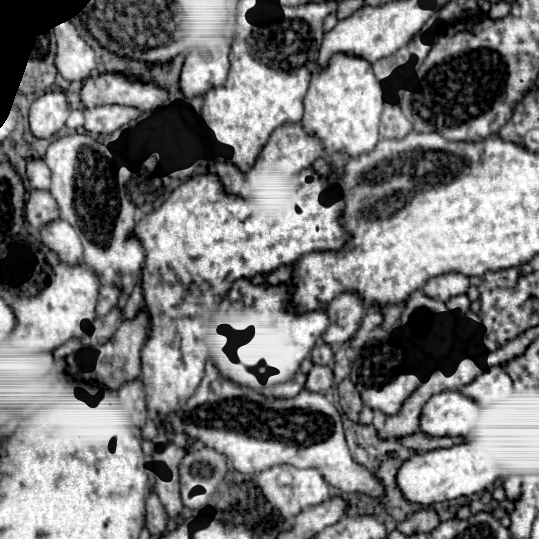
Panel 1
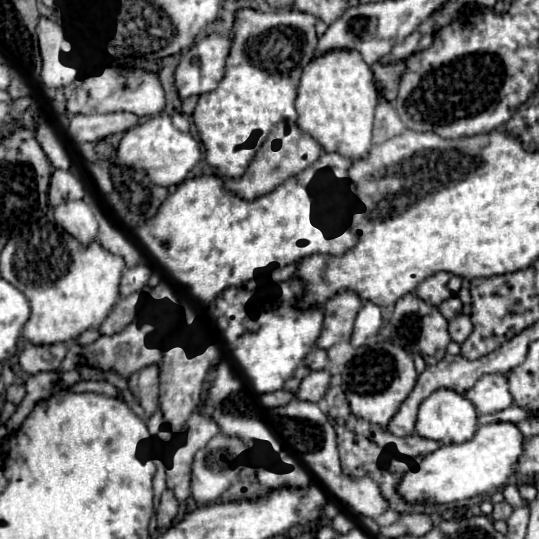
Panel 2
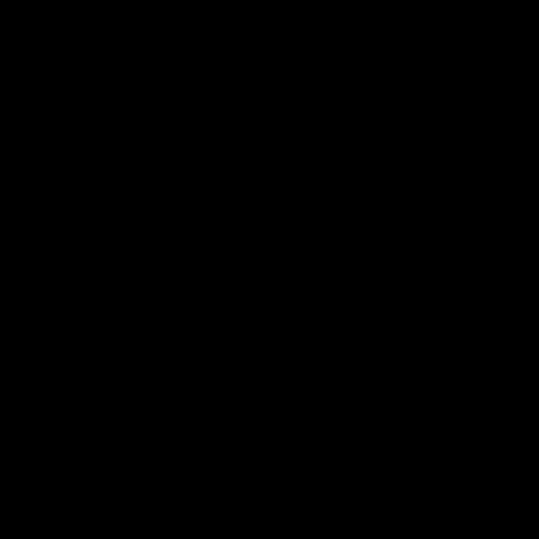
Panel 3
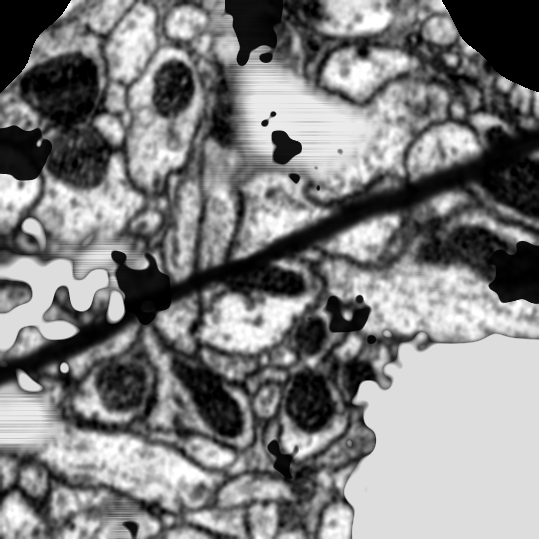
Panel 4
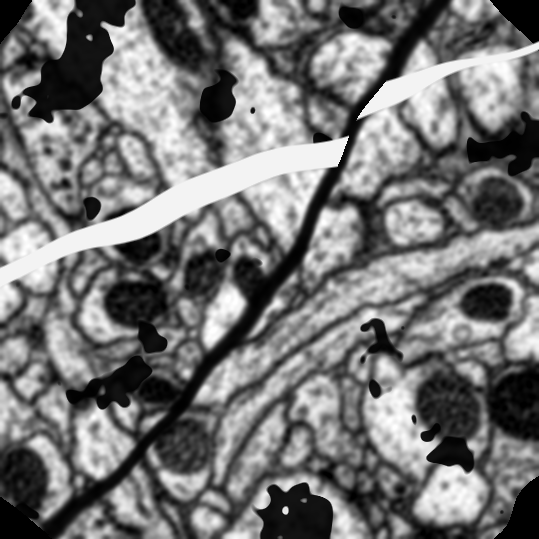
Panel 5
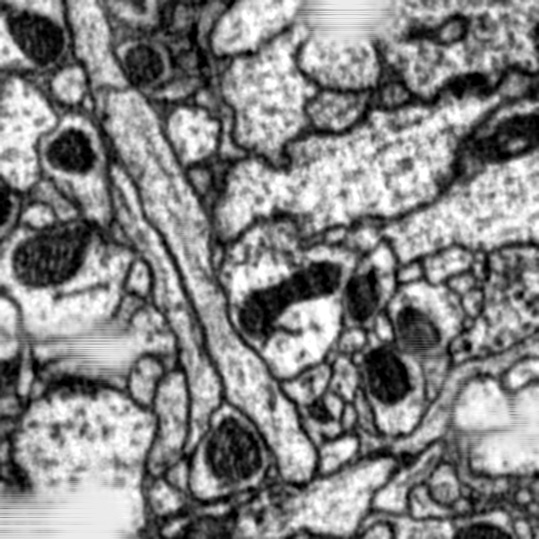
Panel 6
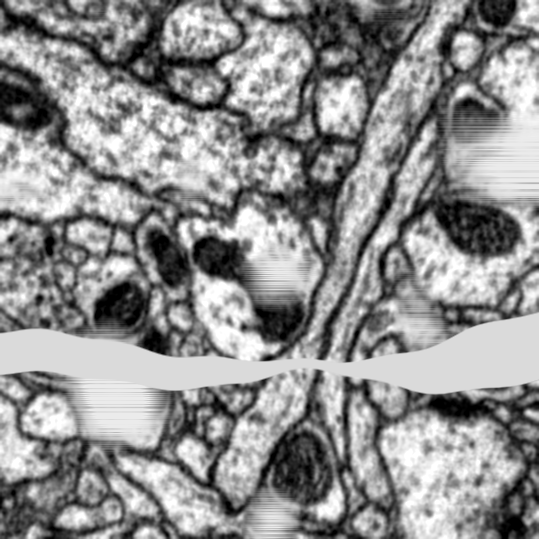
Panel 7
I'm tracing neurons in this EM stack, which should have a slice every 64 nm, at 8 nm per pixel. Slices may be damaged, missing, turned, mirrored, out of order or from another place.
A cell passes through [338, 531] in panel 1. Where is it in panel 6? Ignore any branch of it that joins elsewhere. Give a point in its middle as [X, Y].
[395, 498]

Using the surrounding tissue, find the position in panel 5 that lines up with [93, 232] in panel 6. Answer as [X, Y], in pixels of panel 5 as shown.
[424, 350]

